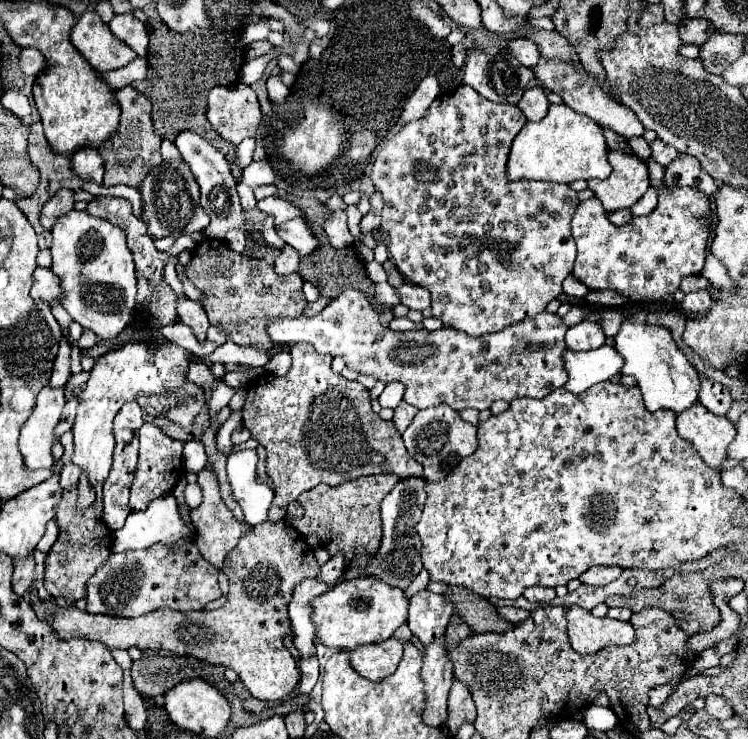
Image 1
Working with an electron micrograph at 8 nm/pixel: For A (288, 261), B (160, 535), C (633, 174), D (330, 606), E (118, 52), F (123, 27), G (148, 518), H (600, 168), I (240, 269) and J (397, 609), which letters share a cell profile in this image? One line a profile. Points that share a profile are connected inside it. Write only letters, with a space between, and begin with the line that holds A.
A
B G
C
D J
E
F
H
I

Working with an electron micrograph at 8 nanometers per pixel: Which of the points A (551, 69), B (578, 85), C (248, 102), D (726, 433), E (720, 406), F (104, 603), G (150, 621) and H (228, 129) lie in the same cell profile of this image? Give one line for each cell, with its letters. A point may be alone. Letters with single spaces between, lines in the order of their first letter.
A B
C H
D
E
F
G

